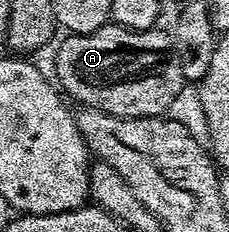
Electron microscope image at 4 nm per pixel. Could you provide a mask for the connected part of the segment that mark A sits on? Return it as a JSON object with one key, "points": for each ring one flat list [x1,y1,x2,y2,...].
{"points":[[107,23,91,33,63,38,54,53,53,76,57,88,79,106,113,117,160,117,180,95,184,84,180,55,173,36,162,29,126,29]]}

